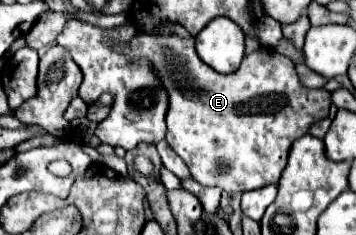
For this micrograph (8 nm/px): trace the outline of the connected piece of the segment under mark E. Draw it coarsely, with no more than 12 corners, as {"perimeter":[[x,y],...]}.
{"perimeter":[[192,36],[106,40],[168,94],[166,142],[202,186],[276,184],[326,118],[274,50],[224,76]]}

